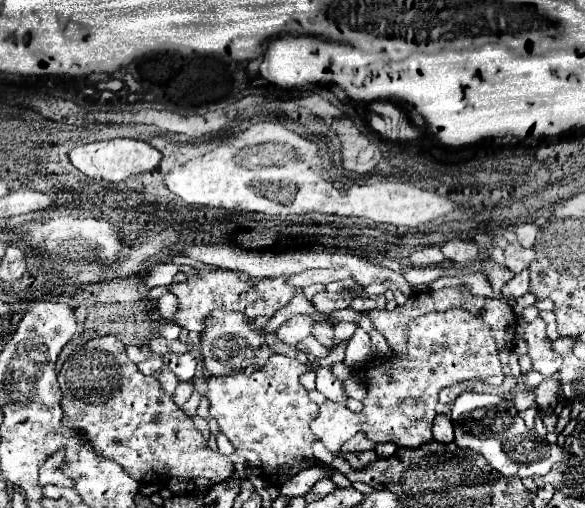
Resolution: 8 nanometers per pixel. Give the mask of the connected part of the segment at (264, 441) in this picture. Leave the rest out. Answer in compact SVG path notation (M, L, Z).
M273 354L265 368L255 374L231 374L223 378L207 378L205 396L211 402L211 416L219 422L221 432L231 440L235 448L249 448L259 454L265 476L273 484L283 484L299 470L321 464L311 452L315 434L311 434L309 422L317 416L319 408L309 400L307 390L299 382L299 376L309 370L297 358Z

